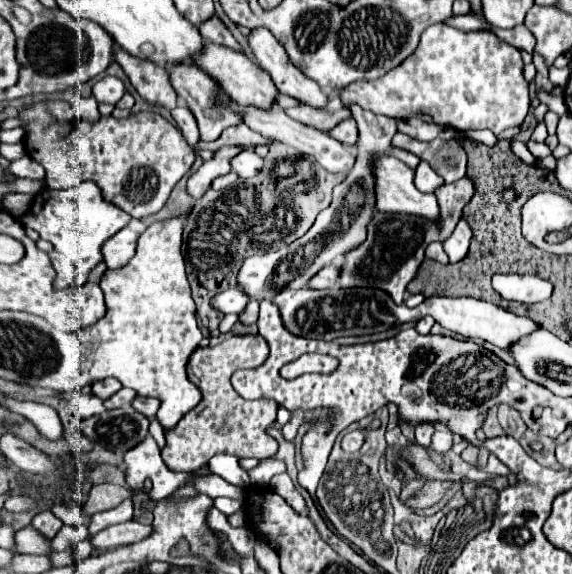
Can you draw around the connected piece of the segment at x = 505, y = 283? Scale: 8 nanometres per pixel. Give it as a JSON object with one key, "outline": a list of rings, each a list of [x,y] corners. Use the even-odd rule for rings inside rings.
{"outline":[[[495,274],[491,284],[493,290],[499,292],[505,300],[515,300],[523,304],[543,302],[553,292],[550,282],[528,274]]]}

